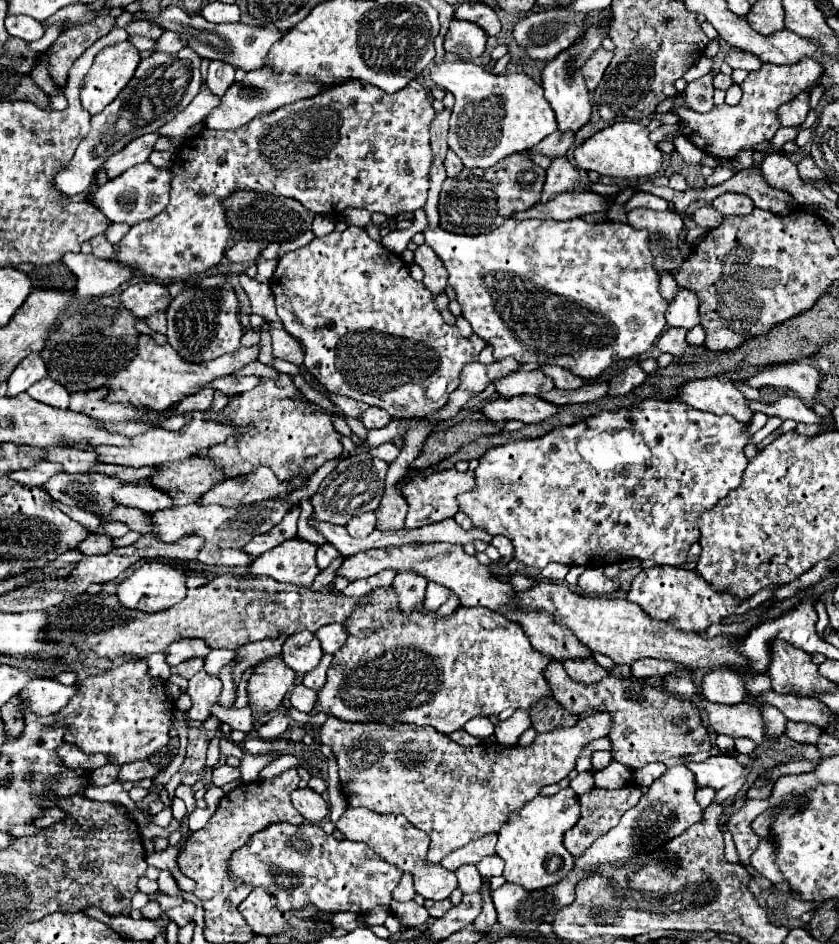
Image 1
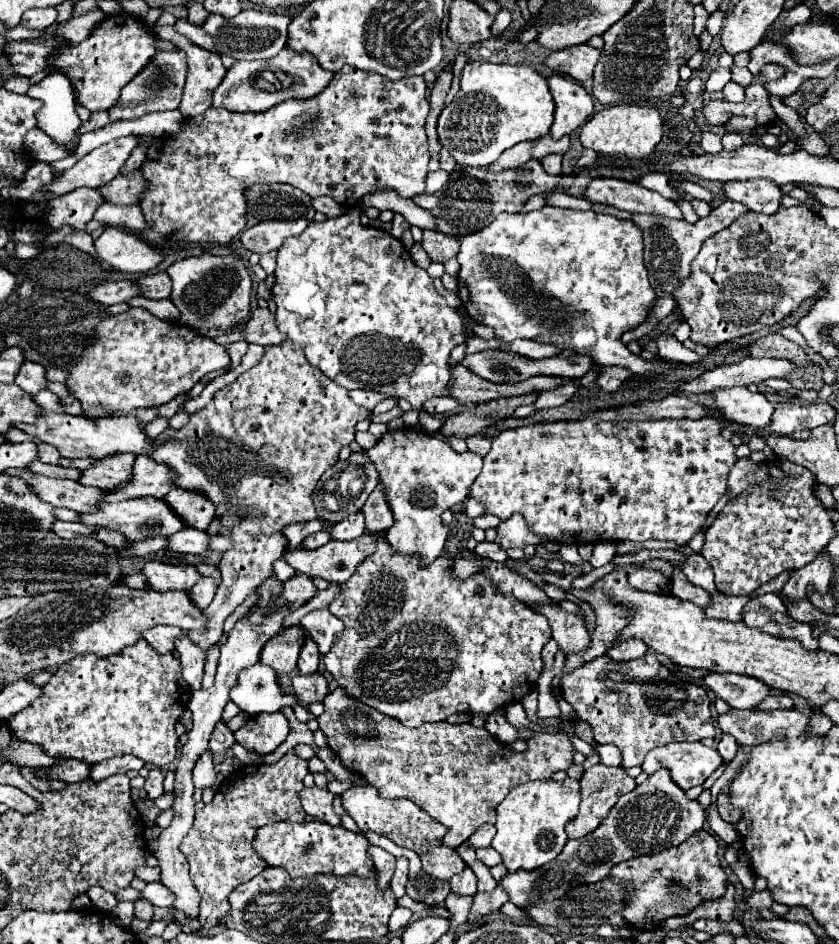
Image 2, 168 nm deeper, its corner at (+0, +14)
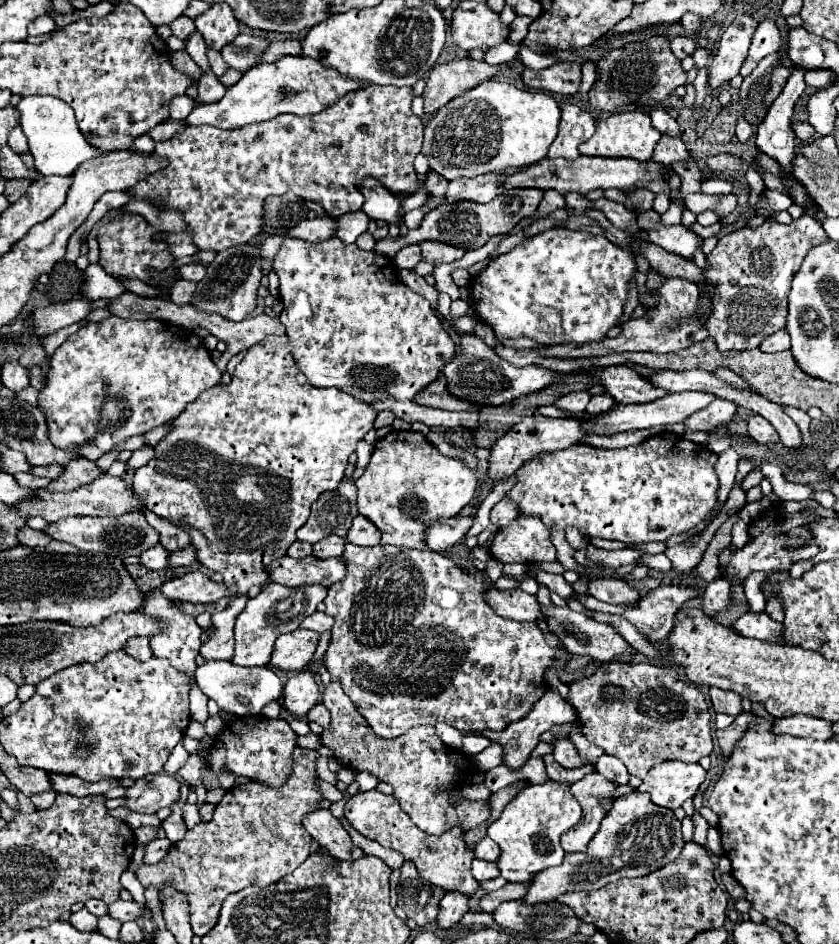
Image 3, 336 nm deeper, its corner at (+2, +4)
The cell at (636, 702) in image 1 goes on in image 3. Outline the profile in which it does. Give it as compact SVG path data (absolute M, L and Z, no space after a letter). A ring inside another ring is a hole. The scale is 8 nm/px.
M610 664L600 668L594 676L570 684L570 704L576 708L584 726L584 736L600 746L606 754L620 758L632 776L644 778L652 764L666 760L698 762L712 752L710 714L704 694L688 680L682 680L674 666L654 664Z

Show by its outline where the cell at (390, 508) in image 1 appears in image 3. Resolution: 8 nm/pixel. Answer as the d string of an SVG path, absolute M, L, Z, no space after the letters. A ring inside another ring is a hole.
M356 516L352 520L352 528L346 534L346 540L352 544L360 544L360 546L374 546L374 544L380 544L380 532L378 528L374 528L370 520Z

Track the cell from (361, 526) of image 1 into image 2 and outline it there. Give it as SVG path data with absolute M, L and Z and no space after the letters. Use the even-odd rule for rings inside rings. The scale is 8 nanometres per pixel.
M356 512L356 514L350 514L348 518L344 518L342 522L338 522L332 530L332 538L334 540L354 540L358 536L362 536L366 532L366 526L364 526L364 514Z

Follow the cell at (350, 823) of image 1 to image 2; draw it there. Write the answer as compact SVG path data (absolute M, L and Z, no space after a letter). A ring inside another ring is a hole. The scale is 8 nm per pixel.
M360 784L342 794L342 806L354 818L354 822L358 824L360 830L388 836L394 844L414 850L420 856L422 868L426 874L430 874L438 880L444 880L444 878L452 878L464 870L466 864L460 858L460 854L454 848L448 848L442 844L446 828L440 822L432 820L426 812L422 812L410 800L388 800L388 798L382 798L376 792L376 788Z

